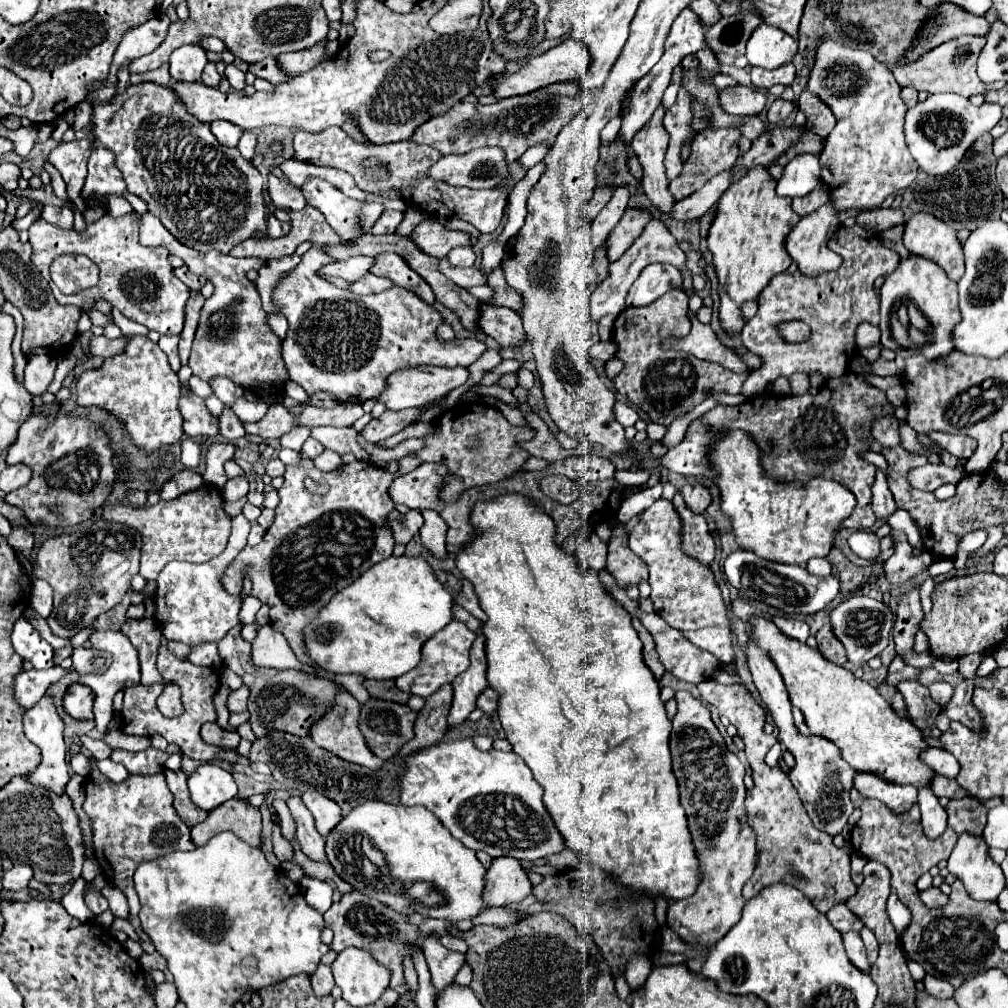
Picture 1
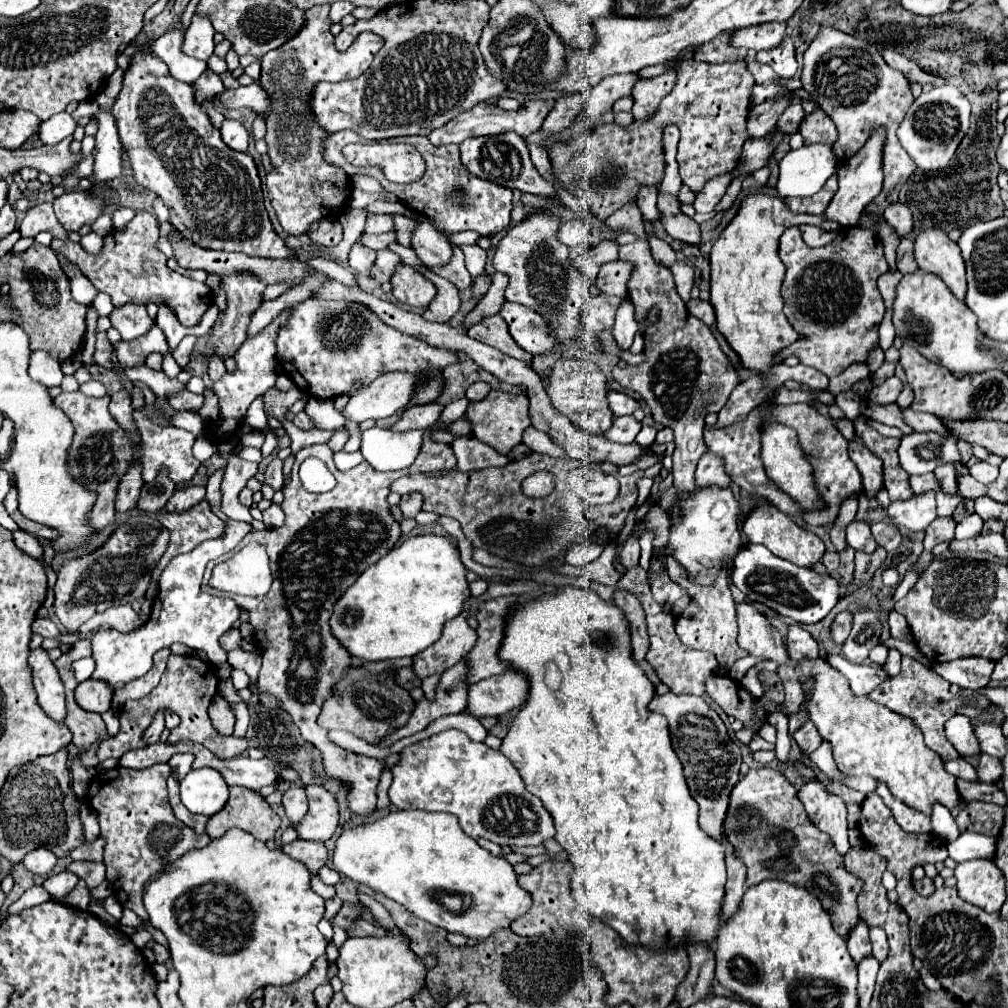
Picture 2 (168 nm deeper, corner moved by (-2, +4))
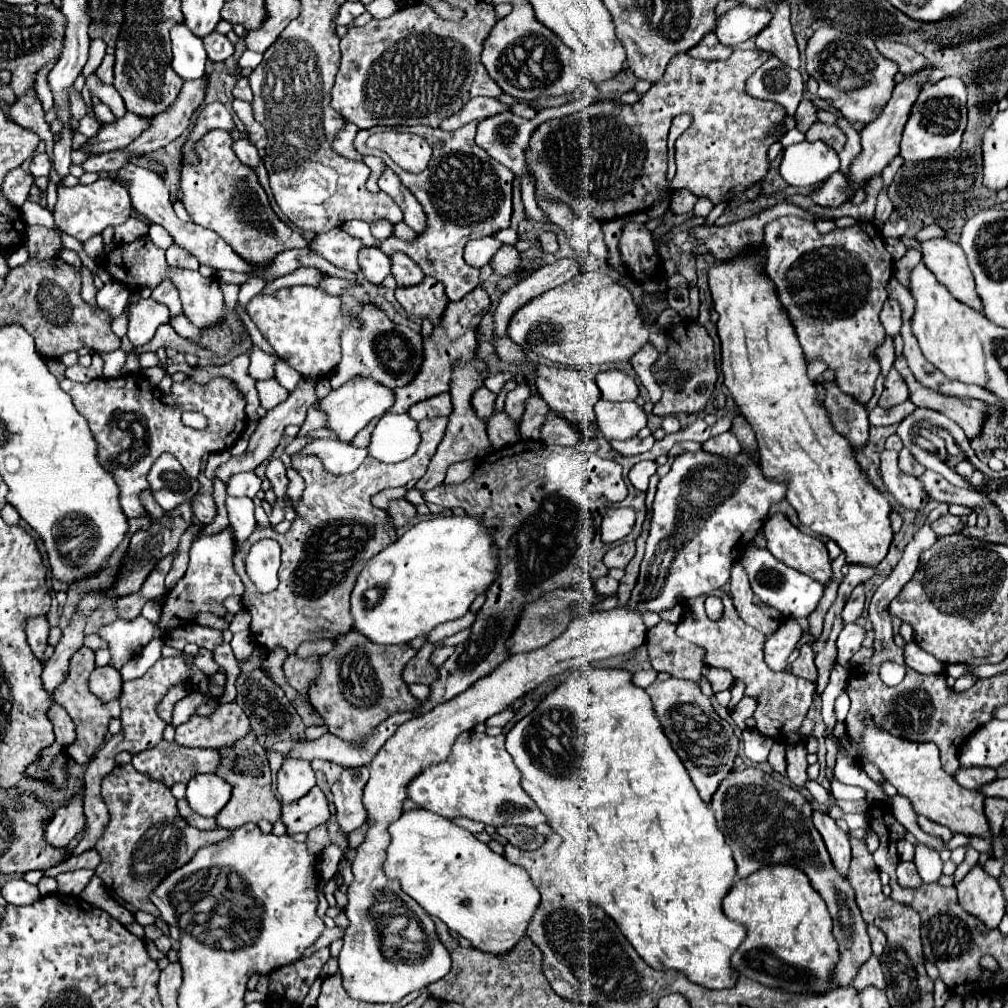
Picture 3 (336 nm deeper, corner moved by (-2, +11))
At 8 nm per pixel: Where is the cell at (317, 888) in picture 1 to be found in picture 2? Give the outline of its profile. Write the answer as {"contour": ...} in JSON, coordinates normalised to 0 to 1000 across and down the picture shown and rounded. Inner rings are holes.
{"contour":[[[319,859],[319,861],[315,863],[315,869],[317,869],[317,873],[319,873],[321,877],[325,877],[325,879],[331,879],[331,877],[337,873],[335,865],[329,863],[329,861],[325,861],[325,859]]]}

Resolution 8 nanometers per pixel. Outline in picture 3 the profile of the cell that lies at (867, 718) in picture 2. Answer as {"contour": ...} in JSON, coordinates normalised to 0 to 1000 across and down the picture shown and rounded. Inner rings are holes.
{"contour":[[[867,715],[859,717],[859,725],[857,725],[853,737],[845,735],[841,729],[837,729],[833,737],[839,741],[843,753],[851,753],[851,749],[853,749],[853,751],[859,751],[861,755],[865,755],[875,765],[879,775],[885,777],[895,791],[903,793],[903,797],[911,809],[917,809],[923,814],[940,820],[944,826],[954,826],[958,830],[974,830],[974,832],[984,830],[980,813],[976,809],[978,789],[974,789],[972,785],[962,785],[962,783],[954,781],[946,771],[942,771],[933,759],[929,739],[903,737],[903,735],[891,733],[891,731],[883,729],[881,725],[871,723],[867,719]]]}

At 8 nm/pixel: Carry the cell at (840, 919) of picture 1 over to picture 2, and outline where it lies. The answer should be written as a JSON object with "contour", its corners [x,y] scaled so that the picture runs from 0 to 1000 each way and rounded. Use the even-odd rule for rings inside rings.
{"contour":[[[849,915],[847,923],[843,923],[841,927],[841,942],[843,942],[843,948],[847,950],[847,954],[855,952],[859,946],[865,944],[865,938],[863,938],[863,931],[861,931],[861,919],[859,915]]]}

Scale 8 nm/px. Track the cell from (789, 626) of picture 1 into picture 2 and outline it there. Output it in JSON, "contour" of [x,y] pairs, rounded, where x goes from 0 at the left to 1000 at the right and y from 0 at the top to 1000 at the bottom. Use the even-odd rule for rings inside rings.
{"contour":[[[792,619],[782,621],[780,643],[782,643],[782,649],[786,655],[796,655],[796,651],[802,651],[802,653],[812,651],[812,637],[806,633],[804,627],[794,623]]]}

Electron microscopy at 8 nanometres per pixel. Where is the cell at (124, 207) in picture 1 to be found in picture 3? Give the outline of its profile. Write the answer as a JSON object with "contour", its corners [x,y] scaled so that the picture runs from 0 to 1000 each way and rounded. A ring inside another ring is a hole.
{"contour":[[[129,215],[125,221],[113,225],[113,241],[115,243],[129,241],[131,237],[137,237],[137,235],[141,235],[145,231],[147,231],[147,223],[137,215]]]}

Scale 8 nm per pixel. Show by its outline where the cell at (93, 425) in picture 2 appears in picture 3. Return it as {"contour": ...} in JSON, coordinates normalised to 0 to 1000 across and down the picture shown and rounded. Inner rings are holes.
{"contour":[[[141,370],[117,372],[113,376],[93,376],[89,380],[63,376],[60,384],[71,394],[73,404],[87,418],[89,428],[97,438],[97,455],[113,469],[113,475],[119,481],[119,501],[127,513],[147,511],[139,497],[139,489],[149,485],[147,467],[157,451],[173,451],[188,473],[196,473],[200,451],[228,445],[240,434],[244,424],[244,398],[234,388],[232,378],[224,374],[214,374],[204,382],[198,382],[190,372],[187,372],[183,378],[173,380],[169,390],[161,390]],[[183,408],[202,410],[206,414],[206,424],[200,428],[185,424],[179,418]]]}

